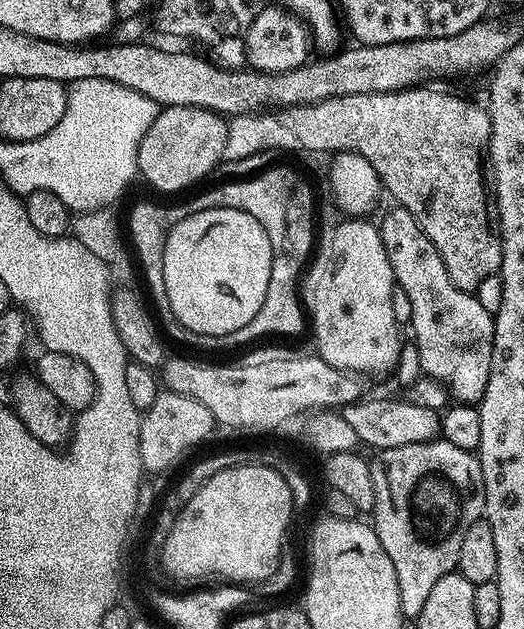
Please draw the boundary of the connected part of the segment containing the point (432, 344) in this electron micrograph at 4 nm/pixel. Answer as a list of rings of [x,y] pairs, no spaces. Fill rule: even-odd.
[[[394,206],[394,209],[380,220],[382,245],[386,251],[388,262],[394,271],[397,287],[407,291],[411,299],[411,320],[414,328],[412,340],[417,344],[419,361],[422,371],[446,388],[447,393],[459,405],[477,405],[488,386],[488,374],[492,370],[492,354],[494,353],[494,316],[480,306],[477,295],[465,292],[448,278],[448,270],[444,266],[444,258],[432,246],[428,234],[416,222],[409,210],[403,206]]]

